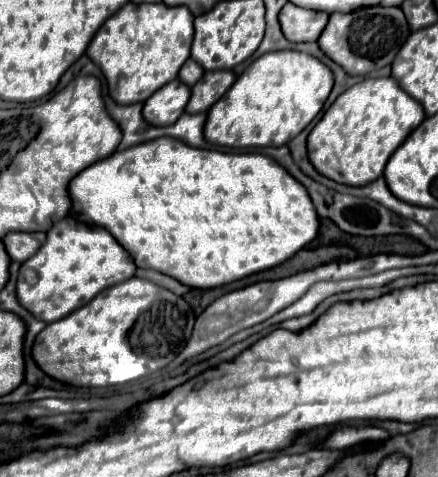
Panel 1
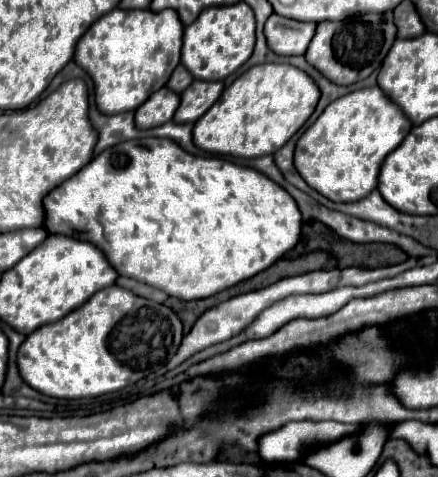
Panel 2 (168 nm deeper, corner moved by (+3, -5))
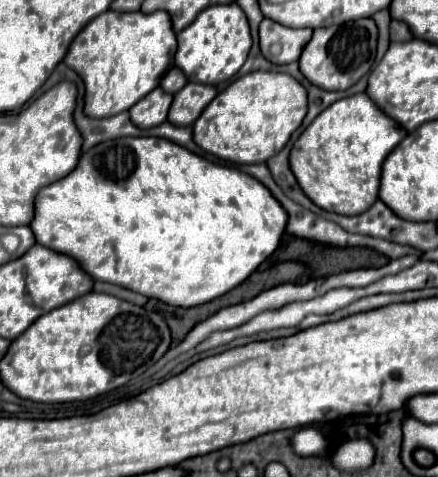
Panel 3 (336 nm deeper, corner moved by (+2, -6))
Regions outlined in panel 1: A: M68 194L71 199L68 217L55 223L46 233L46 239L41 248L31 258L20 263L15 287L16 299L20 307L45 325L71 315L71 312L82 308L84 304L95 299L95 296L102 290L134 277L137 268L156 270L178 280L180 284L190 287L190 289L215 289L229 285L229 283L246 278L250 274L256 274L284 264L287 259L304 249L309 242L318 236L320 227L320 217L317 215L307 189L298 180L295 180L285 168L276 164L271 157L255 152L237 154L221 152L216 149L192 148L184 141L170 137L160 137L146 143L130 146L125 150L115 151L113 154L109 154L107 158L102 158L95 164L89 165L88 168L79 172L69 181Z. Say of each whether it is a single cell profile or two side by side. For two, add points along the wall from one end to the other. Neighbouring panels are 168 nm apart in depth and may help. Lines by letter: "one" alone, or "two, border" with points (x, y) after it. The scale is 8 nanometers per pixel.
A: two, border (68, 217), (103, 227), (130, 255), (137, 267)

